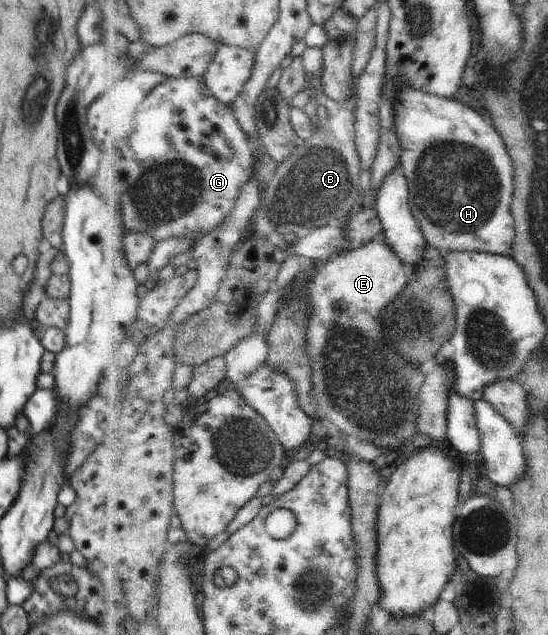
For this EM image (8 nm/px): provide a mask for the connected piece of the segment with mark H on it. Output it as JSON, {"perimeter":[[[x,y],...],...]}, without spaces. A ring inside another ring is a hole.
{"perimeter":[[[411,86],[401,88],[395,111],[404,149],[401,163],[409,180],[411,205],[429,244],[437,248],[442,257],[454,251],[512,254],[510,249],[516,239],[516,221],[512,213],[516,185],[514,163],[498,129],[492,127],[482,113],[462,101],[428,94]]]}

